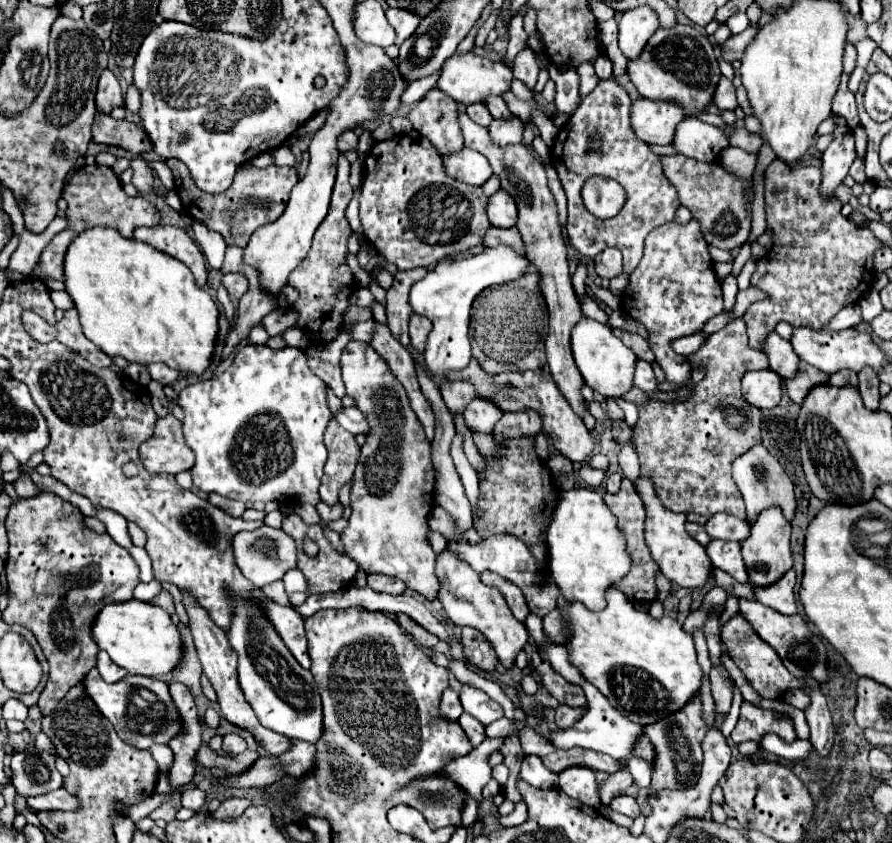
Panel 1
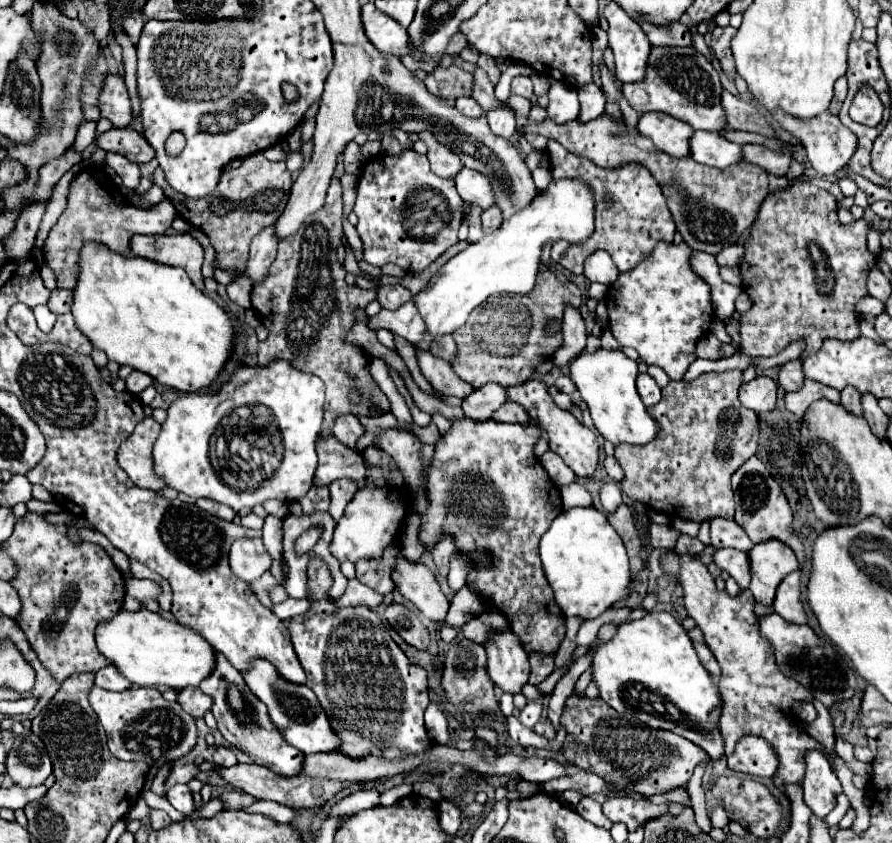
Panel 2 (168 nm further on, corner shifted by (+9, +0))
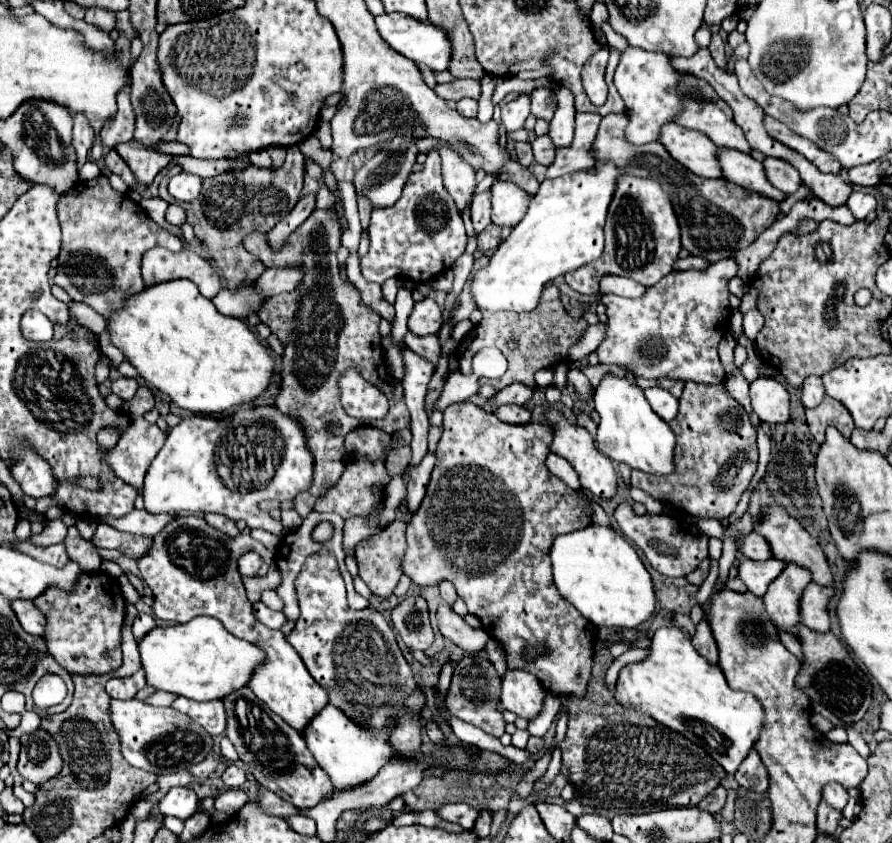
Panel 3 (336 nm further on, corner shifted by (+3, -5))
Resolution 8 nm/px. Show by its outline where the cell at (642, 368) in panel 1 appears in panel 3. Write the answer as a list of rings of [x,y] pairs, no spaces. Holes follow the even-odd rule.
[[[659,386],[645,390],[645,398],[647,398],[647,402],[651,404],[653,412],[655,412],[657,416],[661,416],[665,422],[671,422],[671,420],[677,416],[677,408],[679,408],[677,400],[675,400],[669,392],[661,390]]]

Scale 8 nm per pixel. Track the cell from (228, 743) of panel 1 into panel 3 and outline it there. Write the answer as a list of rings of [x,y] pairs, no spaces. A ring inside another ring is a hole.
[[[231,764],[225,772],[223,772],[223,782],[231,788],[241,788],[245,784],[245,770],[239,766],[239,764]]]

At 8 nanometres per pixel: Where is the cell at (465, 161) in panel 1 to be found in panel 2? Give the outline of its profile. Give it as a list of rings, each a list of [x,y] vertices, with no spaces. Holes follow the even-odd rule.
[[[463,167],[459,171],[459,175],[455,175],[453,181],[455,181],[455,187],[457,187],[463,201],[475,203],[481,209],[487,209],[495,203],[495,199],[491,195],[491,183],[483,173]]]

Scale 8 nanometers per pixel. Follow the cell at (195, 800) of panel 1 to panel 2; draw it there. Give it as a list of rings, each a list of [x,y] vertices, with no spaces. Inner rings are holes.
[[[175,785],[175,787],[169,787],[167,789],[167,801],[177,809],[181,811],[183,815],[191,815],[195,811],[195,805],[193,805],[193,795],[189,791],[187,785]]]

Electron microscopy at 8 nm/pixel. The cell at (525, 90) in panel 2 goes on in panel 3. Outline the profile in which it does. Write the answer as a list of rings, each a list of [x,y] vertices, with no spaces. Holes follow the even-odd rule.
[[[537,88],[531,94],[531,114],[535,118],[549,122],[553,118],[555,110],[557,110],[557,98],[551,88]]]

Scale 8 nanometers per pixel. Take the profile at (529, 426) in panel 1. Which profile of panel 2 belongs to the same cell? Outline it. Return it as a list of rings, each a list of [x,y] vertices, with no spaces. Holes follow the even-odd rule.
[[[507,401],[507,403],[503,403],[503,407],[499,407],[499,409],[493,413],[493,421],[527,425],[527,423],[529,423],[529,415],[527,415],[527,411],[525,411],[519,403]]]

